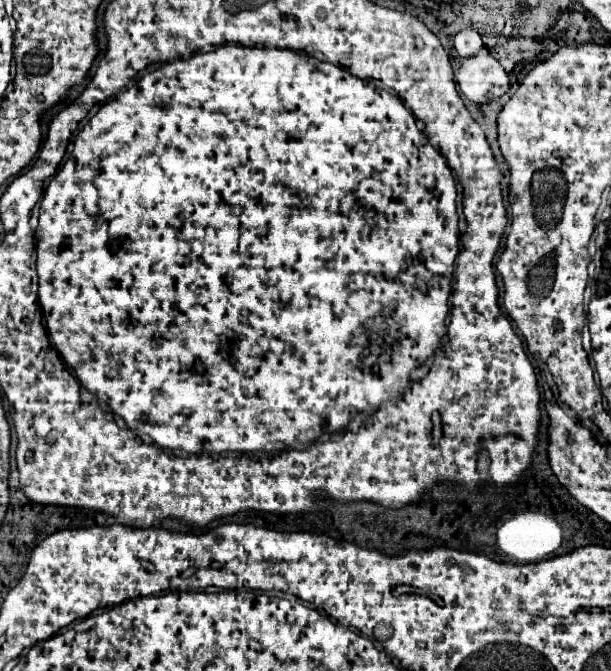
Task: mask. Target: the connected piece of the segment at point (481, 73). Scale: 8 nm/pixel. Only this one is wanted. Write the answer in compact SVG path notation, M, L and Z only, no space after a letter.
M475 54L465 58L455 74L461 92L477 104L491 102L505 94L511 84L503 66L489 54Z

